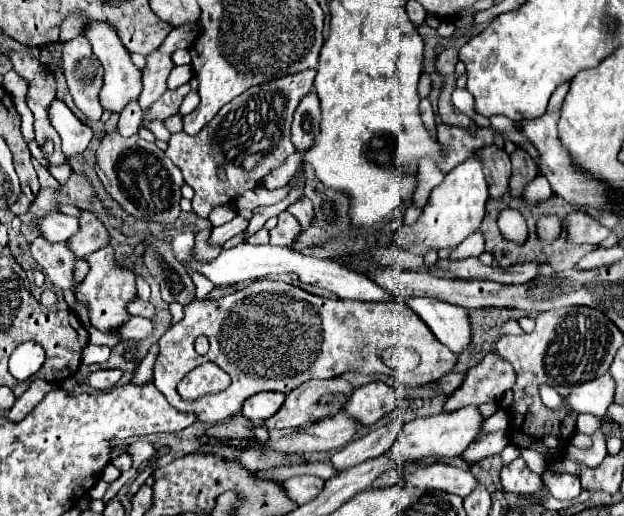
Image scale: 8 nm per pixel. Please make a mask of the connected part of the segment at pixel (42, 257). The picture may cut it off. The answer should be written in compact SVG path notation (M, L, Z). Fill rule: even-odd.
M35 238L31 242L31 254L35 262L41 266L41 270L51 278L51 282L61 290L71 290L75 286L73 282L73 266L75 260L73 252L61 242L61 244L45 244L45 240Z

